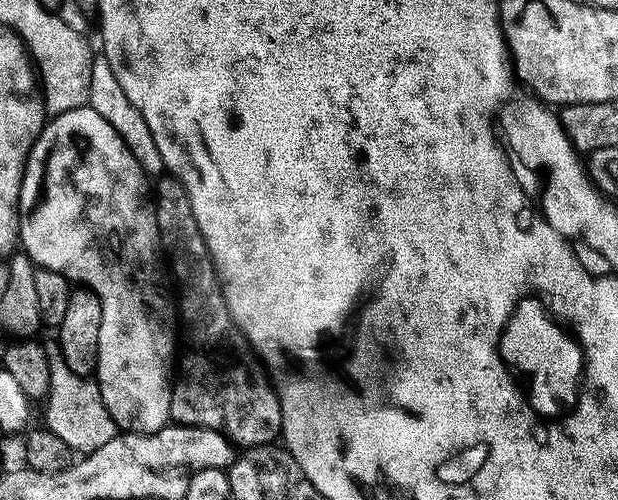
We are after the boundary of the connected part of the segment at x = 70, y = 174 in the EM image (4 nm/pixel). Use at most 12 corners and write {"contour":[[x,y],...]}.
{"contour":[[91,106],[43,127],[21,251],[100,298],[123,433],[171,423],[148,176]]}

